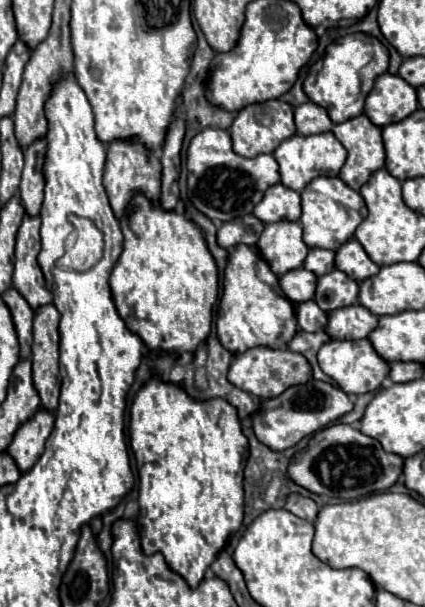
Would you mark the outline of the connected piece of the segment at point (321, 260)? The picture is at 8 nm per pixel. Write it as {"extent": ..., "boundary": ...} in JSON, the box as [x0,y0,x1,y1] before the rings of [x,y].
{"extent":[304,249,336,277],"boundary":[[[310,249],[304,261],[304,267],[320,277],[334,269],[334,259],[336,259],[336,253],[330,249]]]}

